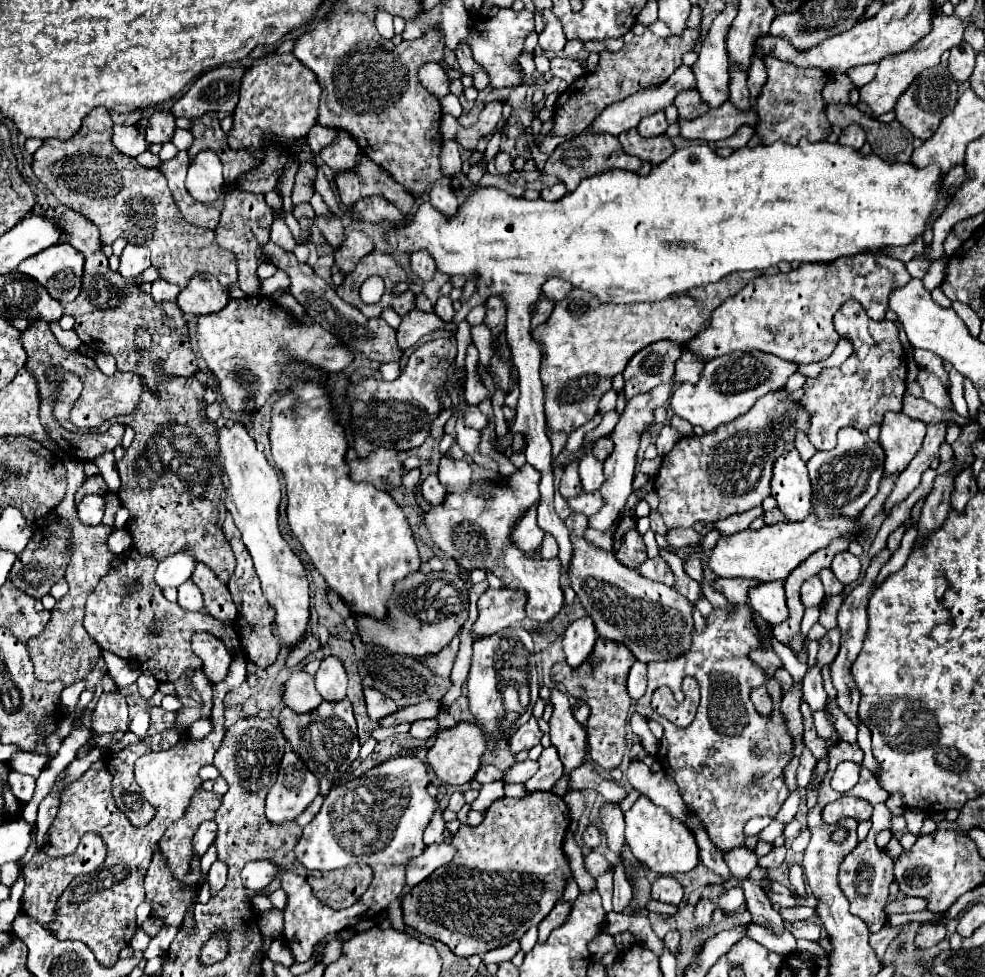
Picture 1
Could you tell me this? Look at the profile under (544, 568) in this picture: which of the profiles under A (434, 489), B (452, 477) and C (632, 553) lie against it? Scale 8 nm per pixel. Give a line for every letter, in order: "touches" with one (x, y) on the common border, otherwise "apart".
A: touches (438, 503)
B: touches (461, 491)
C: apart

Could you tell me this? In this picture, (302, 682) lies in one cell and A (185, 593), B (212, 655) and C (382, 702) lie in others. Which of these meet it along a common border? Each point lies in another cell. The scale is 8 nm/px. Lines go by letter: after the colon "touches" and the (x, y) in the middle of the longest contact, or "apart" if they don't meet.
A: apart
B: apart
C: apart

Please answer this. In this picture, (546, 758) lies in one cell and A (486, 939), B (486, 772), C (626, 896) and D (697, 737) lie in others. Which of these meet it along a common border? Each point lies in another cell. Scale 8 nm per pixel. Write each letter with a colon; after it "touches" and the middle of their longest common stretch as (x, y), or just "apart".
A: touches (537, 790)
B: apart
C: apart
D: apart

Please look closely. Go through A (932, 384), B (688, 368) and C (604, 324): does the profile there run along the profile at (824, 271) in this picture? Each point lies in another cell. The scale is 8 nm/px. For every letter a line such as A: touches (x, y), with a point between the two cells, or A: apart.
A: apart
B: touches (693, 355)
C: touches (714, 309)

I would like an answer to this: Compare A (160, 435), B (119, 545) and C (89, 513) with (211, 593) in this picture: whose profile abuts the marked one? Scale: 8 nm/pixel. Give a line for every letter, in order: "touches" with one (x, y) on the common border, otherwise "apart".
A: touches (213, 572)
B: apart
C: apart

